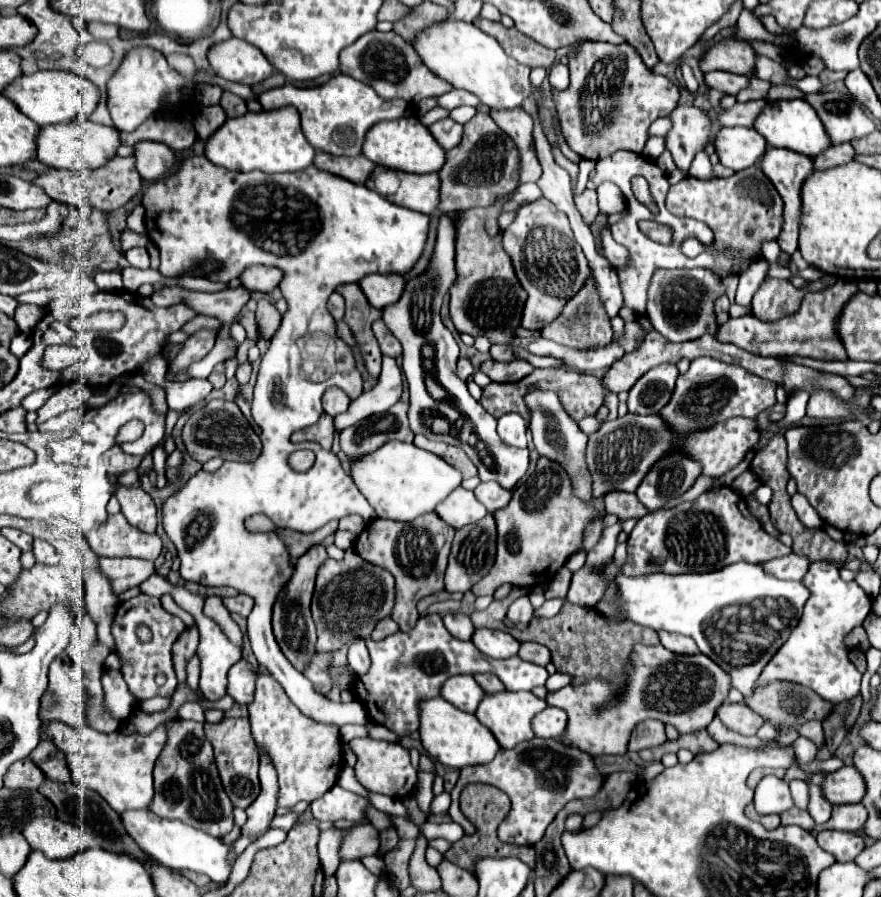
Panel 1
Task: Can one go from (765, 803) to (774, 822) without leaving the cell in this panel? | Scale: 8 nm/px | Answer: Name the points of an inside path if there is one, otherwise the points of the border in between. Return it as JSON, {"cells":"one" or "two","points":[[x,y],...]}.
{"cells":"two","points":[[752,805],[754,807],[755,813],[758,813],[759,815],[780,815]]}

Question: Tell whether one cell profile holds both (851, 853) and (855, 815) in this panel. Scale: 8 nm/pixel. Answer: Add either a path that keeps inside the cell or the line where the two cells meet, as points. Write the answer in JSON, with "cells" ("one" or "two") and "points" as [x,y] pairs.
{"cells":"two","points":[[815,837],[816,834],[818,834],[818,832],[822,832],[824,830],[844,831],[862,834]]}

